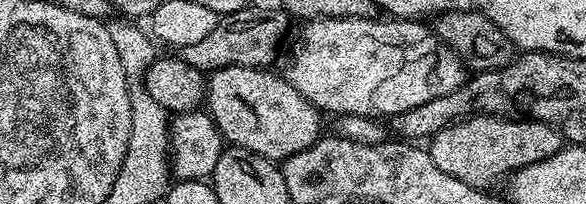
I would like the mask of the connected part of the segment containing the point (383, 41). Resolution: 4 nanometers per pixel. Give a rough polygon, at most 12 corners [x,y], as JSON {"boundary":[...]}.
{"boundary":[[415,18],[302,25],[289,79],[320,113],[367,108],[399,68],[435,99],[466,64]]}

